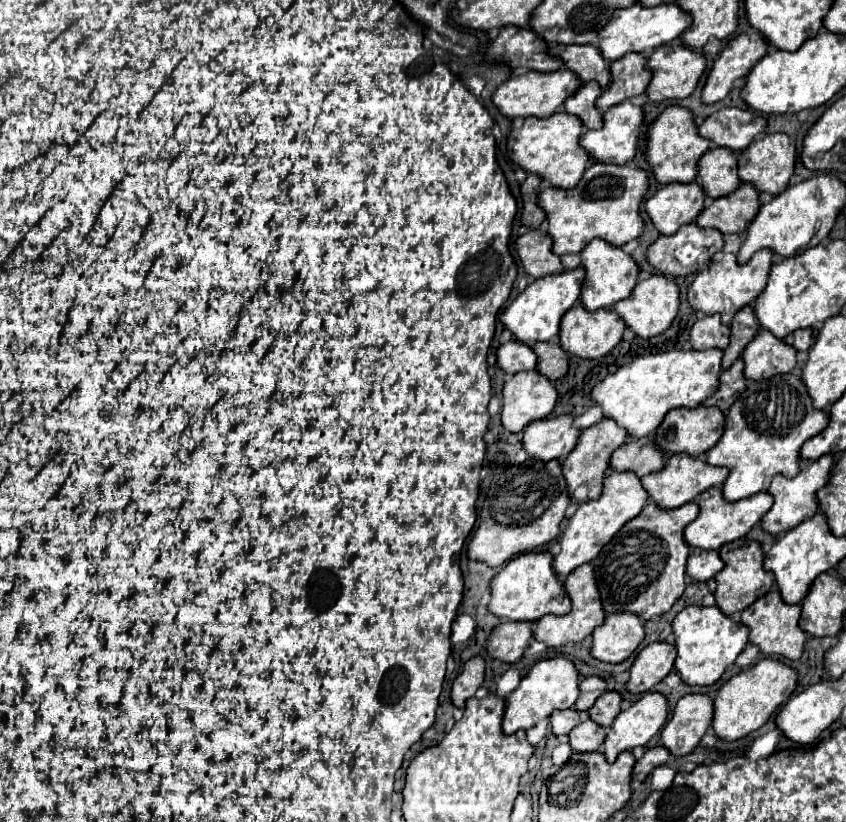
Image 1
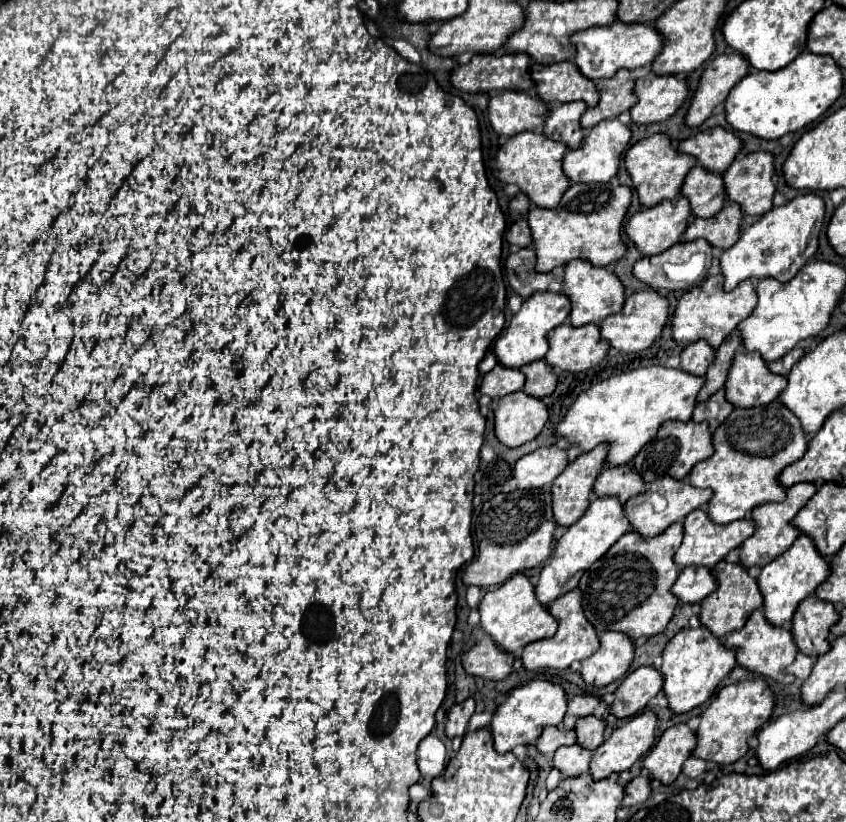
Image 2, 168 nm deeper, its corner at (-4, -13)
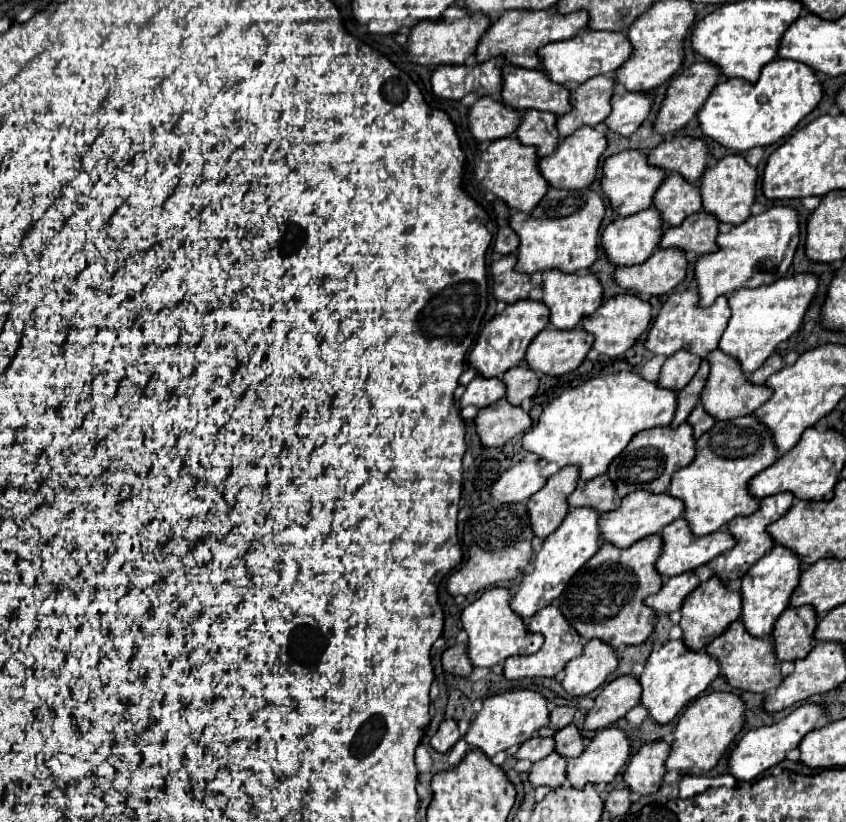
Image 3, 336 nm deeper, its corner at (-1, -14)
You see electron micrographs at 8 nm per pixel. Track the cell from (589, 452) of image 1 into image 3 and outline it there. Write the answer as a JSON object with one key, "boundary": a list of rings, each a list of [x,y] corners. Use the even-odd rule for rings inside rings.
{"boundary":[[[564,466],[548,478],[546,486],[528,502],[528,514],[536,536],[552,534],[568,514],[568,496],[576,490],[578,466]]]}

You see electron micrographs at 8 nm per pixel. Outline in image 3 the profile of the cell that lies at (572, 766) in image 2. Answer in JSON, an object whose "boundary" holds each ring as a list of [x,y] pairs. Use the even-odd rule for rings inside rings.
{"boundary":[[[552,752],[546,758],[534,762],[530,770],[530,782],[532,786],[562,786],[566,782],[566,758],[562,758],[558,752]]]}

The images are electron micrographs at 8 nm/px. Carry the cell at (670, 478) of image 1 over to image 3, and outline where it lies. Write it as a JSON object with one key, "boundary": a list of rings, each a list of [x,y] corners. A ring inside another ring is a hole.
{"boundary":[[[636,490],[636,492],[628,494],[626,498],[622,498],[620,508],[602,514],[600,532],[606,542],[612,542],[618,548],[620,546],[628,548],[634,542],[638,542],[650,534],[662,532],[662,526],[668,526],[670,522],[674,522],[676,518],[682,516],[682,510],[684,510],[684,502],[666,492],[664,494],[648,494],[646,490]]]}

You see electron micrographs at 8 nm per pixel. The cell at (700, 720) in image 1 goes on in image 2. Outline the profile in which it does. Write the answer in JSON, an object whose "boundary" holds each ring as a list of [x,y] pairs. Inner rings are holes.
{"boundary":[[[675,725],[669,727],[655,747],[649,749],[649,753],[643,757],[641,767],[649,773],[651,779],[659,781],[661,785],[671,785],[679,773],[681,765],[691,757],[691,751],[695,747],[695,733],[687,725]]]}

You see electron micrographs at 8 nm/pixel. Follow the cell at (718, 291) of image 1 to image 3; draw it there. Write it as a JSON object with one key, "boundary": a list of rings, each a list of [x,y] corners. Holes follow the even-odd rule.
{"boundary":[[[698,290],[674,292],[664,302],[660,314],[656,316],[646,338],[646,348],[662,356],[672,356],[674,352],[686,348],[704,358],[710,350],[718,348],[718,338],[722,336],[722,330],[726,330],[728,320],[730,320],[730,306],[726,306],[726,296],[720,296],[710,308],[702,308],[698,306]]]}

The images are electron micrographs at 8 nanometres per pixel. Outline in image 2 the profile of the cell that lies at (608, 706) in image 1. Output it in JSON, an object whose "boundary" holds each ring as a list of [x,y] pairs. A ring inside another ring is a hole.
{"boundary":[[[593,715],[589,717],[579,717],[575,723],[575,735],[577,735],[577,745],[593,751],[601,745],[603,741],[603,731],[605,731],[605,723],[595,719]]]}

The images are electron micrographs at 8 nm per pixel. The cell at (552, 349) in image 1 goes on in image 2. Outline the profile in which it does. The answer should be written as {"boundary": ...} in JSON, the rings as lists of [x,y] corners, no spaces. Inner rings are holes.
{"boundary":[[[541,359],[541,361],[533,361],[525,367],[521,367],[521,373],[525,375],[525,387],[523,391],[531,397],[547,397],[555,391],[557,385],[557,375],[555,371]]]}

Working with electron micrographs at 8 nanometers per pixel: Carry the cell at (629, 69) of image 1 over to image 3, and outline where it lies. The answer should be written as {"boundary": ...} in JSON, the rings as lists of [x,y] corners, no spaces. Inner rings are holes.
{"boundary":[[[594,76],[572,92],[572,112],[558,118],[560,136],[570,136],[582,126],[596,126],[610,116],[614,78]]]}

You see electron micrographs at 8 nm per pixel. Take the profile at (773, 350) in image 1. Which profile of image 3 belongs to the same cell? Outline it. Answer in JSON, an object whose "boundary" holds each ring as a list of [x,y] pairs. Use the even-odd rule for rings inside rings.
{"boundary":[[[722,350],[710,352],[708,358],[710,358],[710,376],[702,390],[702,406],[714,418],[730,420],[730,418],[738,418],[738,416],[750,416],[772,396],[772,390],[766,384],[752,384],[748,380],[748,376],[742,374],[742,368],[738,366],[736,358],[722,354]]]}

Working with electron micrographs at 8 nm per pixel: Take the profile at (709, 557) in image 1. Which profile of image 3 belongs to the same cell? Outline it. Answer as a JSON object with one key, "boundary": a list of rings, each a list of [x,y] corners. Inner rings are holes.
{"boundary":[[[684,572],[680,576],[668,578],[668,582],[650,598],[646,598],[646,604],[658,612],[674,612],[680,610],[682,602],[686,600],[686,596],[698,586],[698,578],[694,572]]]}

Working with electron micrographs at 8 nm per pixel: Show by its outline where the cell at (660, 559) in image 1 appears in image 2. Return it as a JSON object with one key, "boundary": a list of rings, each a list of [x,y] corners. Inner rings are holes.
{"boundary":[[[673,523],[651,539],[629,531],[605,553],[605,557],[591,565],[579,581],[579,591],[585,617],[597,633],[619,631],[635,641],[639,637],[657,635],[667,627],[679,603],[671,593],[679,575],[677,565],[673,565],[677,545],[681,545],[681,523]]]}

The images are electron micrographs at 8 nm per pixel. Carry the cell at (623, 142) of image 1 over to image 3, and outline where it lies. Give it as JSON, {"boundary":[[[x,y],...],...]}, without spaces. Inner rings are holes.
{"boundary":[[[582,126],[580,130],[576,130],[572,136],[560,140],[558,150],[550,156],[540,158],[538,166],[542,176],[548,180],[548,184],[552,188],[568,188],[568,190],[580,190],[590,186],[596,180],[598,174],[598,164],[600,164],[600,156],[604,154],[604,150],[608,148],[608,138],[590,128],[590,126]]]}

